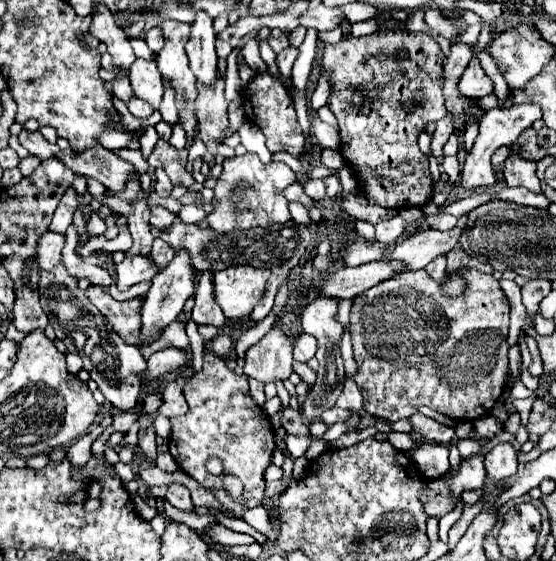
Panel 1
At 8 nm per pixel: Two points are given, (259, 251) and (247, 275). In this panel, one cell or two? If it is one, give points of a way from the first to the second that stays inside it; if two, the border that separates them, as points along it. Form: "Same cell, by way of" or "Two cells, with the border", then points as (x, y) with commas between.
Two cells, with the border (214, 273), (236, 265), (251, 265), (270, 270), (270, 278), (266, 283), (265, 292), (262, 295), (261, 301), (255, 306), (250, 315)

